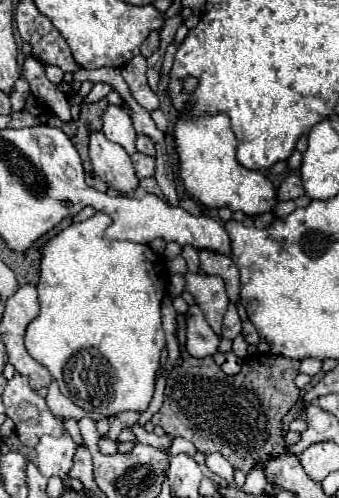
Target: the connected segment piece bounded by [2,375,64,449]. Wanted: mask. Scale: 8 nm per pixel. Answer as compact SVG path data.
M14 375L8 381L2 399L6 415L14 421L16 437L22 445L34 449L42 435L60 437L64 433L62 419L52 415L44 397L30 389L28 377Z

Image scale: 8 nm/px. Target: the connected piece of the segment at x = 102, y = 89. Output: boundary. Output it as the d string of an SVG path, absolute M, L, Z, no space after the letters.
M96 83L84 101L90 101L90 103L100 101L100 99L104 99L110 91L112 91L112 87L110 87L110 85L106 85L106 83Z

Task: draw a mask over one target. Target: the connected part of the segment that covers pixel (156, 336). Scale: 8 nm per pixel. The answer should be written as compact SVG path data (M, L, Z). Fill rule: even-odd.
M106 213L74 223L42 247L42 269L38 281L40 315L26 329L26 349L58 381L62 395L84 411L114 417L122 411L144 413L154 395L160 353L166 345L160 303L168 273L162 259L148 247L132 241L110 241L104 237L110 219Z

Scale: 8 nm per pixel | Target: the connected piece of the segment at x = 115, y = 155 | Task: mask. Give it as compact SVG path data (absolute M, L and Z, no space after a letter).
M102 131L90 135L90 159L94 173L120 195L134 197L140 179L134 173L130 155L116 143L110 143Z

